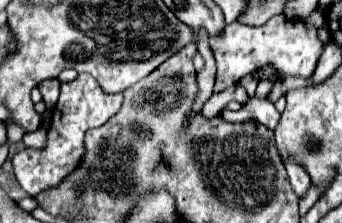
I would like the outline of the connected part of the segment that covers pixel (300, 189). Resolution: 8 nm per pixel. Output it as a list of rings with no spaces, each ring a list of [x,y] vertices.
[[[286,159],[284,161],[284,165],[286,165],[286,171],[288,171],[288,179],[290,179],[290,183],[292,183],[292,189],[294,189],[294,193],[298,195],[298,197],[304,197],[306,195],[306,191],[310,189],[310,177],[308,177],[308,173],[294,161],[294,159]]]

